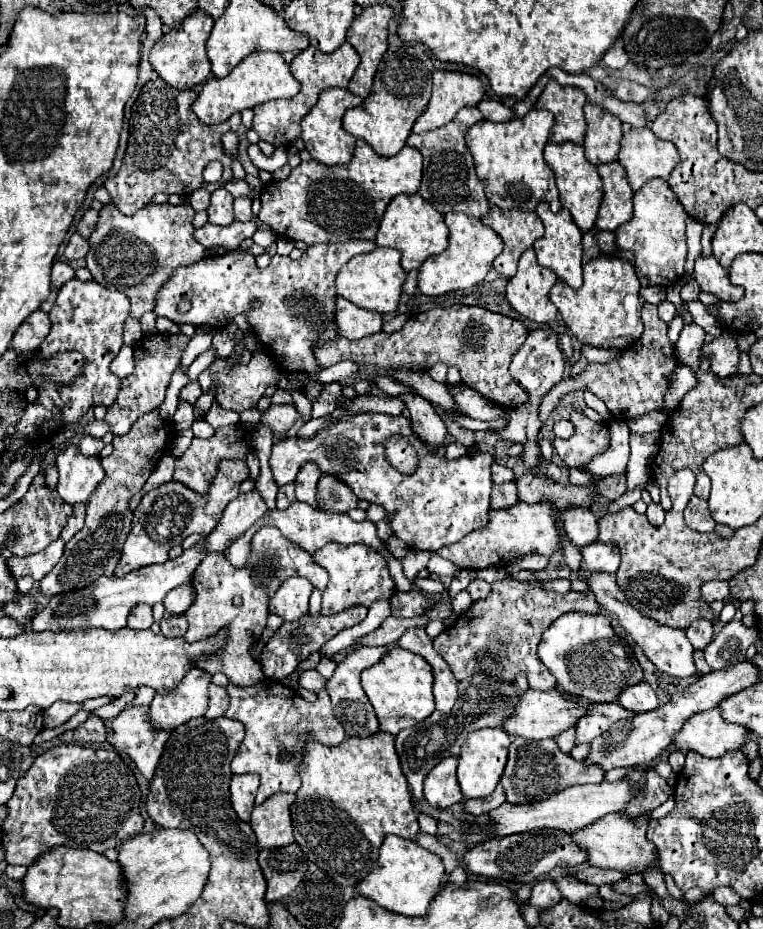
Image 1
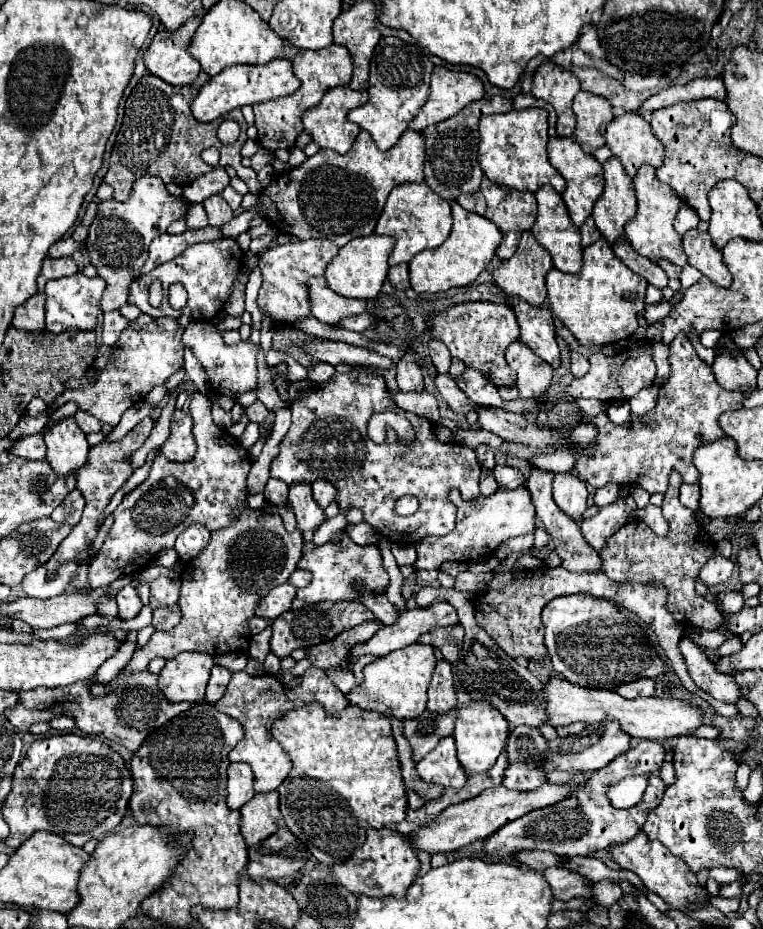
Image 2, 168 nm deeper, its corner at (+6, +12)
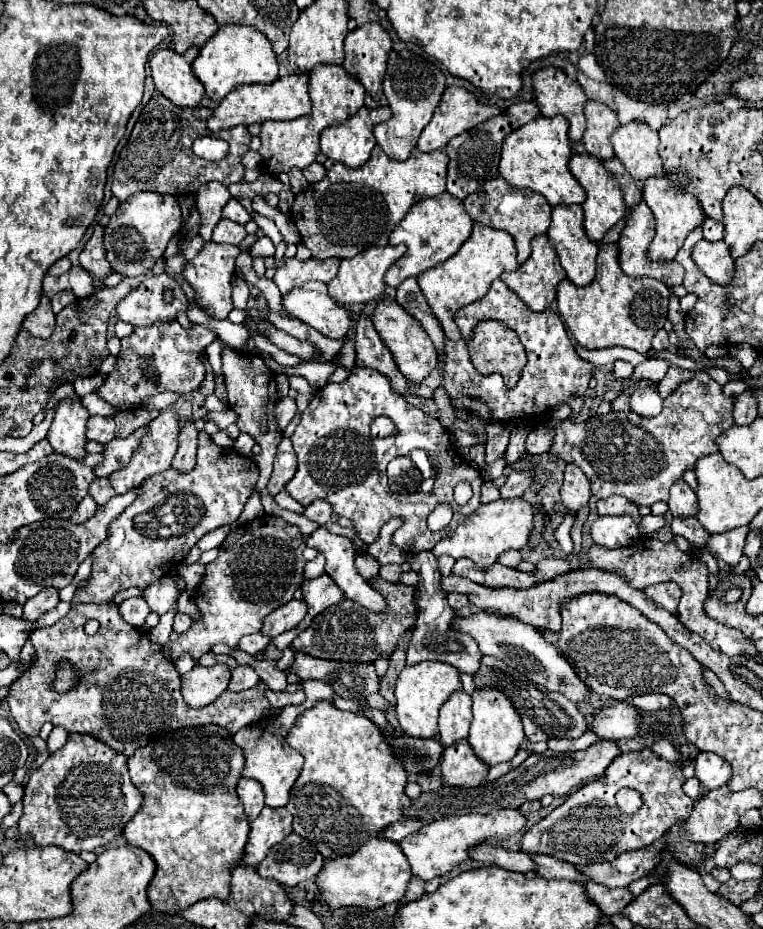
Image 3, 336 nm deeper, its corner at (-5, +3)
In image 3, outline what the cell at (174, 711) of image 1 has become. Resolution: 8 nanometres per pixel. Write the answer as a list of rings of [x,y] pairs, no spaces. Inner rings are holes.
[[[216,663],[212,667],[196,665],[192,671],[182,675],[180,691],[190,707],[200,709],[216,701],[226,691],[228,679],[230,679],[230,671],[224,663]]]

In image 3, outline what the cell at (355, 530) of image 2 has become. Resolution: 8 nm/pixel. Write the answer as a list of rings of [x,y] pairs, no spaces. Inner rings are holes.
[[[224,349],[222,351],[222,373],[224,376],[224,383],[226,383],[226,391],[228,391],[228,405],[230,409],[234,409],[240,419],[236,421],[236,425],[240,427],[240,431],[244,433],[250,433],[256,443],[262,447],[262,459],[256,459],[256,465],[260,469],[260,479],[256,483],[256,489],[260,491],[260,497],[262,497],[262,505],[264,505],[264,511],[268,515],[276,515],[276,517],[282,517],[286,519],[288,523],[296,525],[300,531],[304,531],[304,535],[310,535],[316,527],[328,527],[331,533],[342,535],[350,540],[356,538],[356,533],[353,528],[344,528],[338,523],[328,522],[324,525],[318,523],[312,523],[310,519],[306,519],[304,515],[298,515],[298,513],[290,513],[290,511],[282,511],[280,507],[276,507],[276,501],[272,495],[268,495],[266,491],[266,483],[270,479],[270,473],[272,473],[272,459],[276,455],[276,445],[280,443],[282,439],[282,431],[278,427],[276,417],[274,417],[274,410],[276,401],[278,401],[278,393],[276,393],[276,381],[274,381],[274,375],[272,371],[264,365],[264,361],[254,355],[254,353],[240,353],[240,351],[232,351],[232,349]]]

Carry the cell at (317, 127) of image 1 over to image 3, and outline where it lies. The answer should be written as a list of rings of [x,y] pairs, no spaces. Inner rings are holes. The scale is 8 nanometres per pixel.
[[[362,107],[342,125],[332,125],[320,133],[320,149],[326,157],[348,167],[360,167],[370,159],[376,145],[372,127],[392,117],[390,107]]]

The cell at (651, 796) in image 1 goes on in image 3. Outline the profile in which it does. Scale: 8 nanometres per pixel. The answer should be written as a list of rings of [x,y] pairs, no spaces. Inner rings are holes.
[[[652,749],[624,753],[616,759],[616,763],[612,763],[612,767],[608,767],[604,779],[584,785],[584,789],[570,795],[550,815],[532,825],[532,829],[528,829],[522,837],[520,851],[528,855],[550,855],[572,865],[590,865],[612,861],[626,851],[644,849],[652,845],[652,841],[660,839],[672,823],[686,819],[692,811],[694,801],[682,791],[684,779],[680,765],[668,763]],[[622,787],[632,787],[644,797],[644,805],[638,813],[620,813],[614,795]]]

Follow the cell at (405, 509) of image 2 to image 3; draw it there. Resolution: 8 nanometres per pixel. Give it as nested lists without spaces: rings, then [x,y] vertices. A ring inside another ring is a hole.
[[[393,518],[386,522],[381,531],[380,537],[376,543],[368,545],[368,553],[380,563],[380,565],[386,565],[386,563],[396,563],[396,565],[402,565],[406,561],[406,554],[402,553],[398,547],[392,544],[391,535],[398,529],[404,520],[401,518]]]

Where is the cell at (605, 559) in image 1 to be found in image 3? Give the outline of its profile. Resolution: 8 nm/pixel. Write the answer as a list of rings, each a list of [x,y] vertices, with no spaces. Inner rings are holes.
[[[598,517],[592,525],[592,539],[600,547],[626,547],[638,537],[638,525],[632,517]]]

